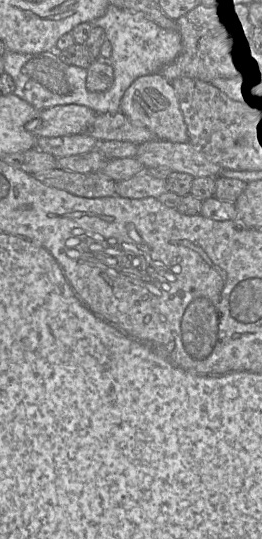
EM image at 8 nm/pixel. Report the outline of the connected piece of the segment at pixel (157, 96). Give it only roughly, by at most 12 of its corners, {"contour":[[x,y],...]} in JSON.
{"contour":[[134,80],[120,111],[158,140],[189,141],[172,81]]}

